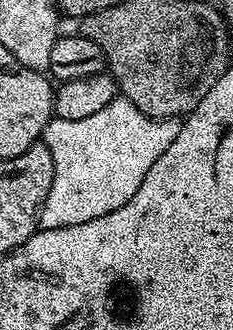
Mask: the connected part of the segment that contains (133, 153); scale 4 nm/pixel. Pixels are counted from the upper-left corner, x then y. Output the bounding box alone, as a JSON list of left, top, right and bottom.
[38,99,182,229]

